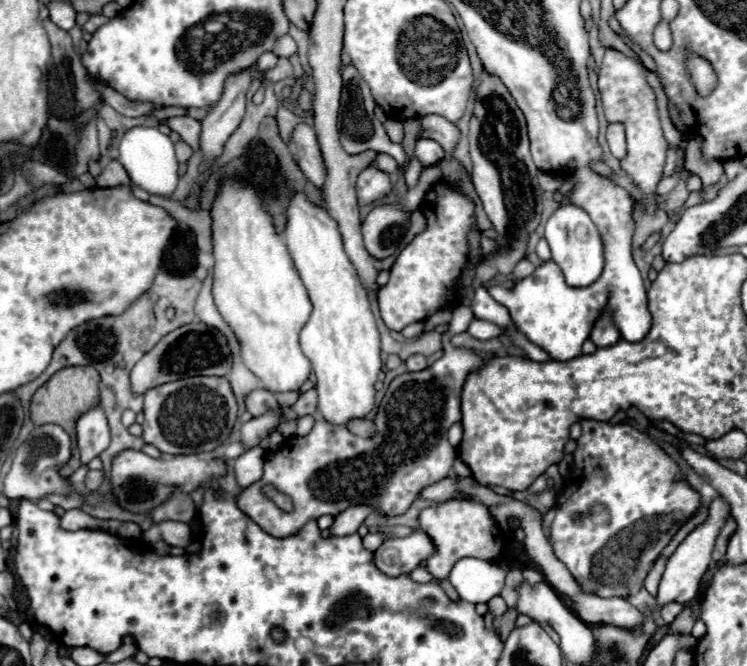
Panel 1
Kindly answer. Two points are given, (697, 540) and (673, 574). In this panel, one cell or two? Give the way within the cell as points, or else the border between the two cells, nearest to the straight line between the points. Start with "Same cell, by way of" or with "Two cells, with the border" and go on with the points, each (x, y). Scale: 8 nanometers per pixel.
Same cell, by way of (683, 558)

